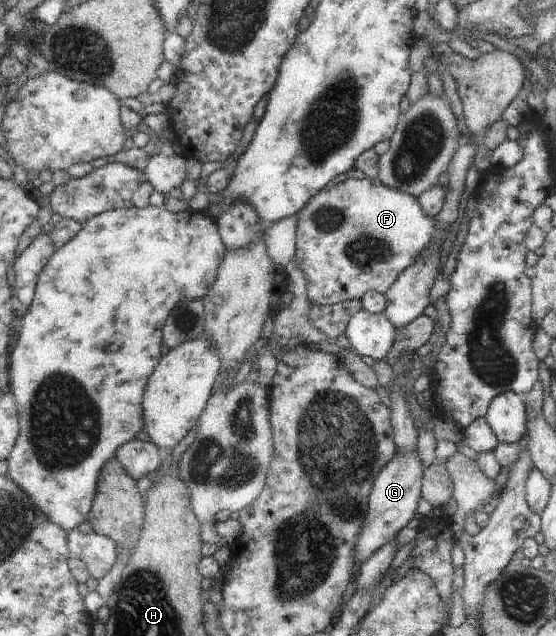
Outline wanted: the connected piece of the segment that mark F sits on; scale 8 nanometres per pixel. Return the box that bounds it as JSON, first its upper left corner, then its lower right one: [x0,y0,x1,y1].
[294,178,437,304]

